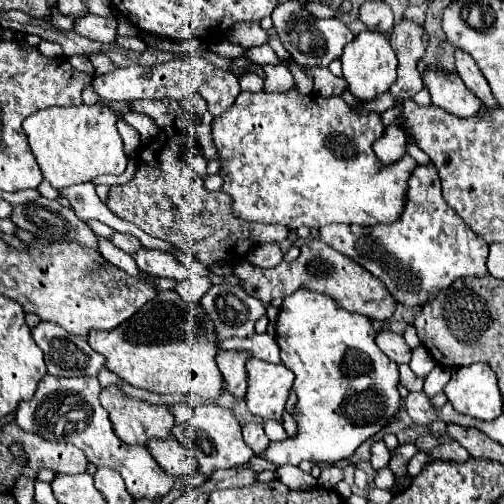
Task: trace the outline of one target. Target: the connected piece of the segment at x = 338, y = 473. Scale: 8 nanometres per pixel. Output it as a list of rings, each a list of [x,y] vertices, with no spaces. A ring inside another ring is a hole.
[[[330,466],[322,469],[317,482],[319,486],[323,486],[324,488],[334,488],[342,480],[343,470],[335,466]]]

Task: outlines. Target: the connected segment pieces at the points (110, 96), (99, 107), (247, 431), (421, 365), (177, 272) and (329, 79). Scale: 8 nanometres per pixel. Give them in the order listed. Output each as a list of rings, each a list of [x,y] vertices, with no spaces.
[[[187,56],[187,58],[175,58],[171,62],[165,64],[157,64],[157,66],[129,66],[129,68],[121,68],[117,72],[109,72],[105,76],[95,76],[93,80],[95,92],[101,96],[103,102],[133,102],[133,100],[141,100],[141,98],[173,98],[173,100],[183,100],[189,94],[197,92],[205,98],[207,102],[207,110],[217,118],[221,116],[227,108],[233,106],[235,98],[239,96],[241,88],[239,88],[239,80],[233,72],[223,70],[213,66],[211,62],[207,62],[201,56]]]
[[[81,104],[81,106],[51,106],[37,110],[23,122],[23,130],[29,138],[29,146],[43,178],[55,188],[67,188],[73,184],[89,182],[101,174],[123,174],[127,156],[123,140],[115,126],[115,112],[107,104]]]
[[[247,422],[243,426],[243,436],[245,436],[245,442],[249,442],[249,446],[255,454],[263,452],[265,444],[269,444],[267,434],[263,432],[263,422]]]
[[[417,346],[413,350],[413,356],[411,356],[411,362],[409,362],[409,368],[417,374],[417,376],[427,376],[433,368],[435,368],[435,360],[431,360],[429,352],[425,346]]]
[[[139,248],[133,254],[133,260],[137,262],[137,266],[151,274],[151,276],[169,276],[175,280],[185,280],[187,278],[187,268],[181,266],[171,254],[161,252],[161,250],[153,250],[153,248]]]
[[[309,68],[309,74],[315,82],[315,94],[319,96],[341,96],[347,90],[347,82],[343,78],[333,76],[327,68]]]

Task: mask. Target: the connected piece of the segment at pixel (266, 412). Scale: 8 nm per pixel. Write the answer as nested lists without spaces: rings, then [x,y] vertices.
[[[259,358],[249,360],[247,408],[263,420],[283,422],[293,378],[293,372],[285,364],[271,364]]]

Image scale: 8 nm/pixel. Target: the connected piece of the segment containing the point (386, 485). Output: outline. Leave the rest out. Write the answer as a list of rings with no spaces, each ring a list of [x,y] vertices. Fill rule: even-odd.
[[[389,467],[379,469],[376,471],[374,483],[379,489],[390,490],[395,483],[395,475]]]

